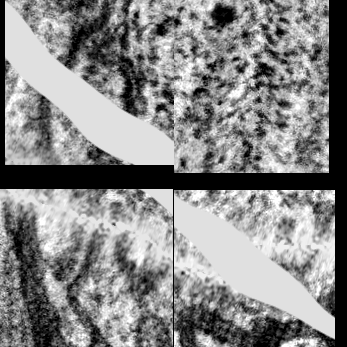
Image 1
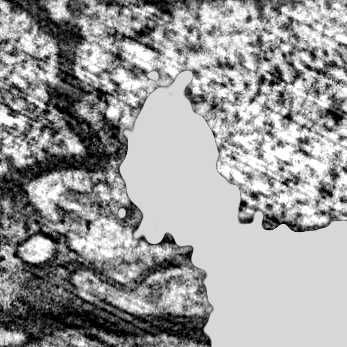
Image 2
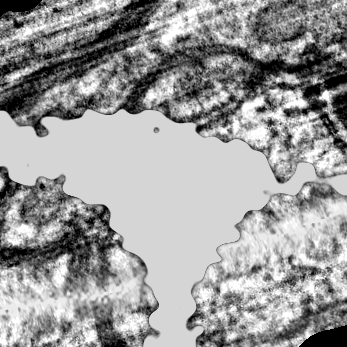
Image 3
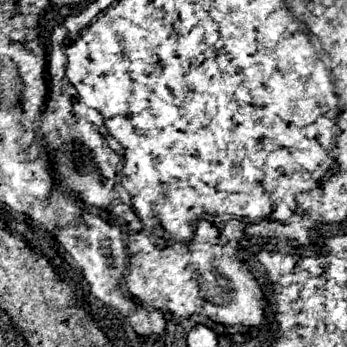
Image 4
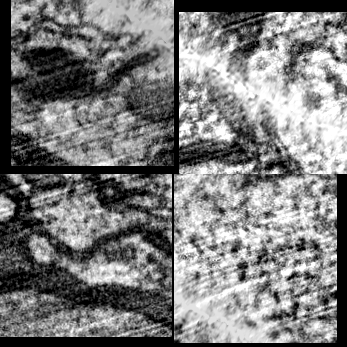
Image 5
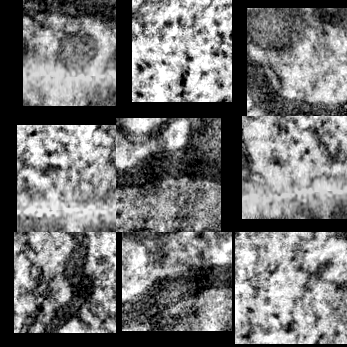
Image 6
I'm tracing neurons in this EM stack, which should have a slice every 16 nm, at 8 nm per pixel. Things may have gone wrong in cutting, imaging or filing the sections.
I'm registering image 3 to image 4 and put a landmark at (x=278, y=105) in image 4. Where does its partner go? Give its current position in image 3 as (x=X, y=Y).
(x=237, y=280)

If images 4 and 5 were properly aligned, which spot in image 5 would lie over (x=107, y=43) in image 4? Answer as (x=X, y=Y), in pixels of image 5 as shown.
(x=165, y=5)

